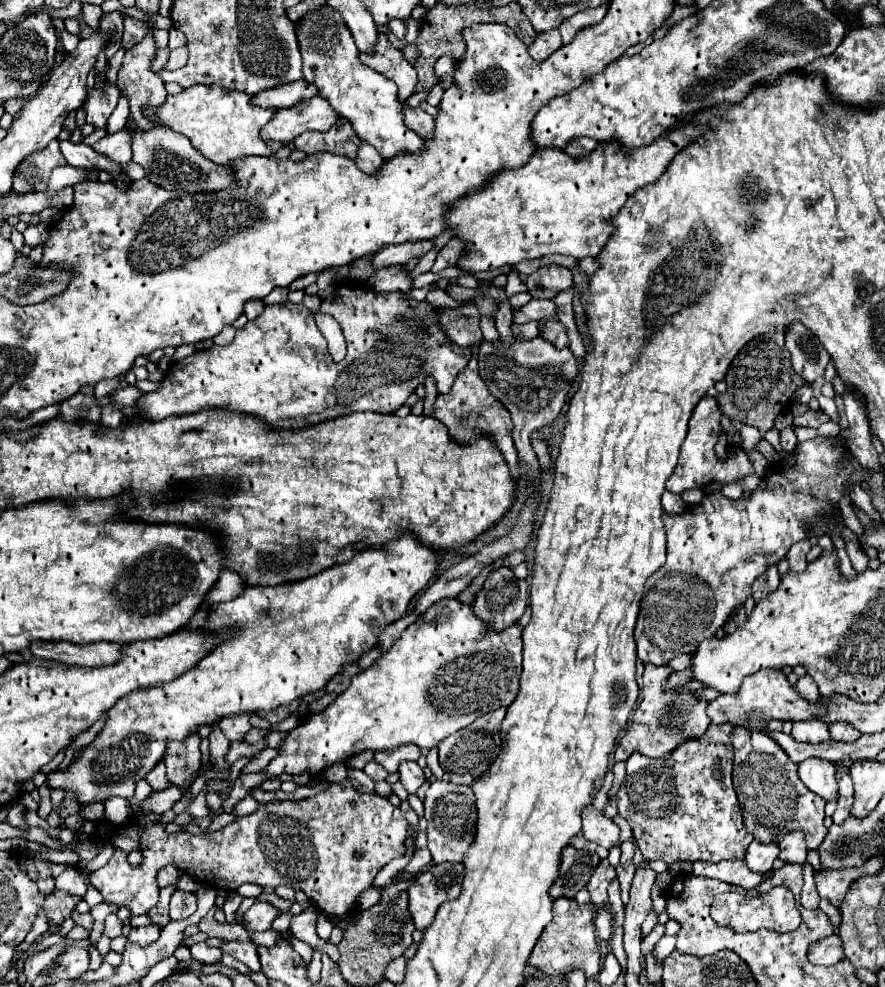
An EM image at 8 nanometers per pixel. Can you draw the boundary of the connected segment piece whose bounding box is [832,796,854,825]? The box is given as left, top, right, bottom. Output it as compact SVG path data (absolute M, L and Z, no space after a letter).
M840 797L838 800L837 810L832 815L833 821L835 824L841 824L849 816L850 809L853 805L854 797Z

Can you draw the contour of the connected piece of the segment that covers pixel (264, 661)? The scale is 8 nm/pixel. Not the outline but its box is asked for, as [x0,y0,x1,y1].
[47,533,439,805]

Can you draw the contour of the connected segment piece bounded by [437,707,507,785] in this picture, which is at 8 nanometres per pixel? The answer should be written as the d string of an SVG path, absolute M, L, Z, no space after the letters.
M499 707L497 711L491 711L483 717L479 717L477 721L473 721L469 727L453 733L451 737L447 737L445 741L439 743L439 763L443 767L443 771L449 775L449 781L457 783L457 785L471 785L475 783L495 761L495 757L501 751L501 721L505 719L507 709Z

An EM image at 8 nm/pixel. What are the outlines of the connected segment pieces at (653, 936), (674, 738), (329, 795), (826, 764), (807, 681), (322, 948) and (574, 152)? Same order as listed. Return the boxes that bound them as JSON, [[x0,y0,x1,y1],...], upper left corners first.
[[641,925,665,967],[615,665,709,761],[91,779,415,917],[799,759,837,799],[795,675,819,701],[291,911,339,963],[565,137,597,157]]

